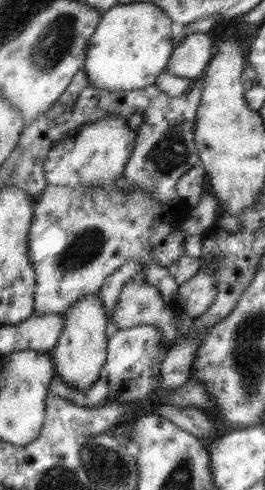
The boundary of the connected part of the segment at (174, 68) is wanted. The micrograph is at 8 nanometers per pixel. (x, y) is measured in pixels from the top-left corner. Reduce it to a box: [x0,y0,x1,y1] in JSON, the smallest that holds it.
[166,33,212,80]

